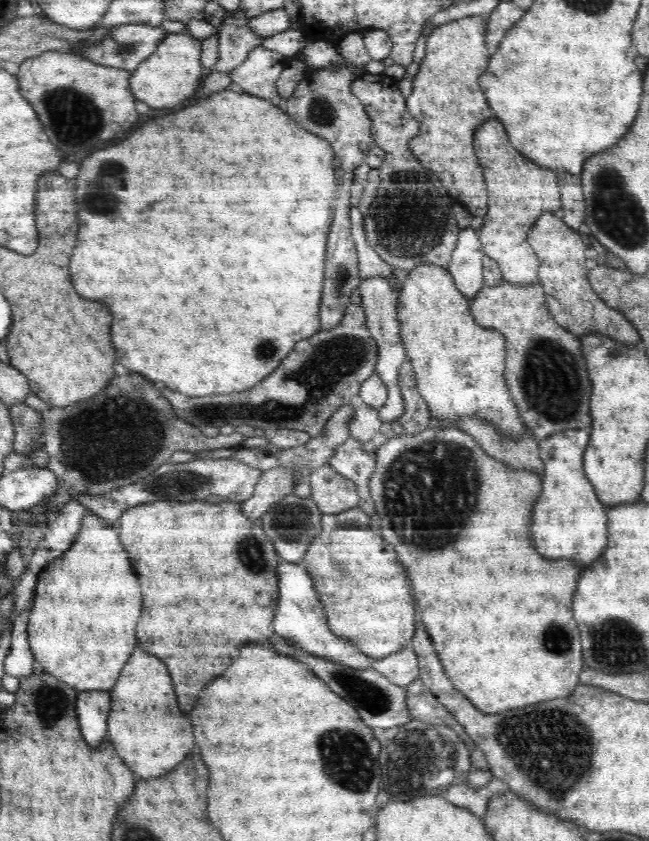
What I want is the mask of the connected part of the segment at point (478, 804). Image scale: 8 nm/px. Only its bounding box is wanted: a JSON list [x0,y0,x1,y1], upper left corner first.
[444,777,511,819]

